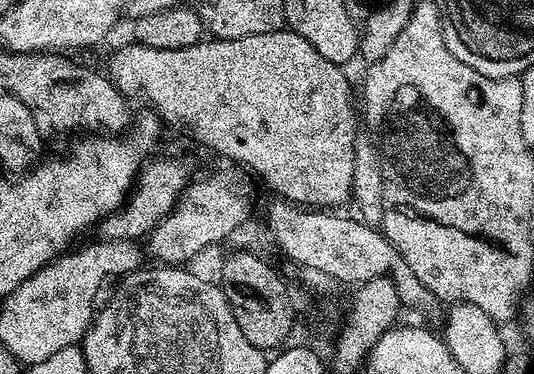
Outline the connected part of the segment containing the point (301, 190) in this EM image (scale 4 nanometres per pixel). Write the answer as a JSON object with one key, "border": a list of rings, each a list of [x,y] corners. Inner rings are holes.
{"border":[[[283,28],[276,32],[264,32],[260,36],[244,36],[240,40],[224,40],[219,38],[217,40],[203,40],[198,42],[195,46],[189,46],[188,48],[180,48],[179,50],[165,50],[164,48],[148,48],[147,46],[139,46],[137,44],[129,44],[130,46],[122,46],[114,55],[110,58],[110,70],[108,69],[108,77],[119,90],[122,91],[123,95],[131,96],[130,94],[143,94],[148,101],[151,102],[153,113],[157,114],[159,119],[163,123],[166,122],[170,126],[175,126],[182,134],[187,134],[190,138],[195,138],[202,146],[207,146],[210,150],[215,150],[222,158],[227,158],[230,162],[239,162],[242,166],[247,166],[250,170],[255,170],[260,177],[266,181],[266,186],[270,190],[275,190],[279,199],[287,202],[294,203],[299,208],[342,208],[347,205],[350,201],[350,189],[352,188],[352,170],[354,168],[354,143],[359,137],[358,126],[360,130],[360,122],[354,119],[354,110],[356,114],[356,106],[350,103],[350,82],[346,79],[346,70],[343,67],[332,64],[328,60],[324,60],[324,56],[320,56],[320,52],[316,52],[316,48],[312,48],[312,44],[308,44],[308,40],[304,40],[304,36],[300,36],[296,31],[289,28]]]}

